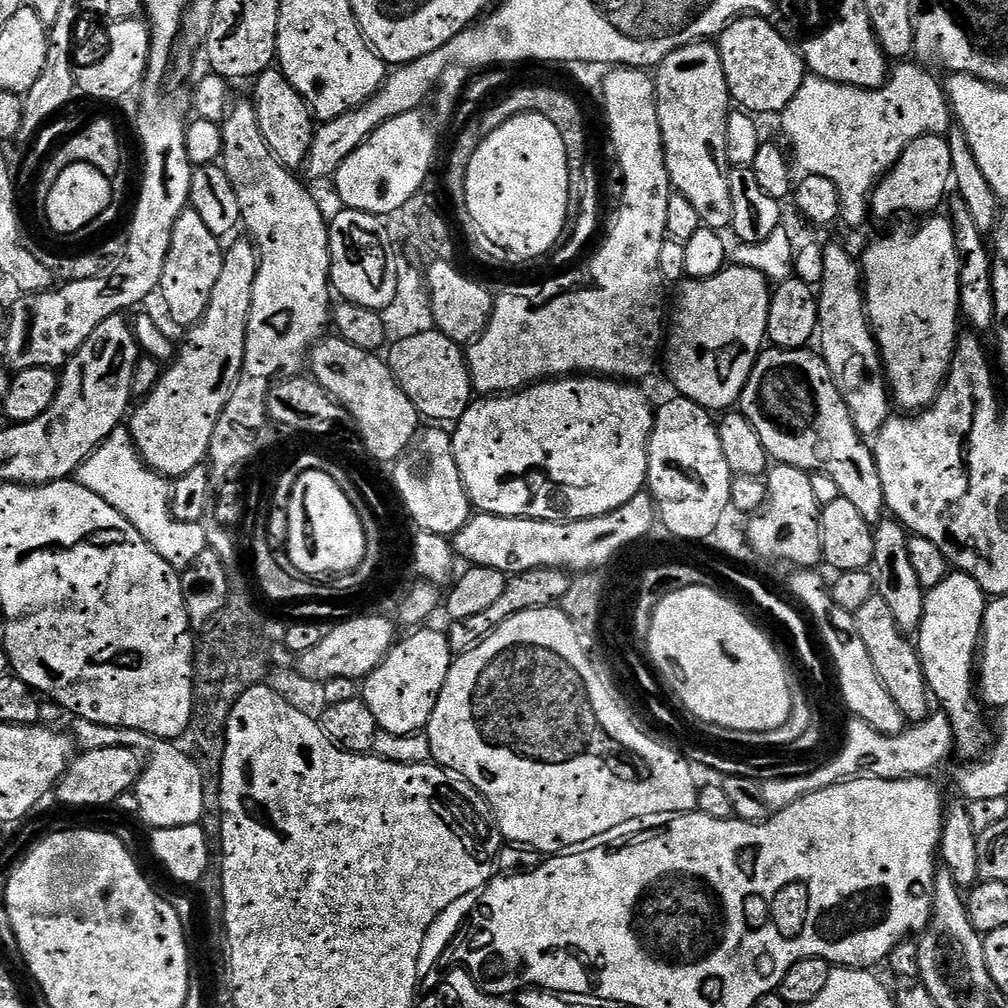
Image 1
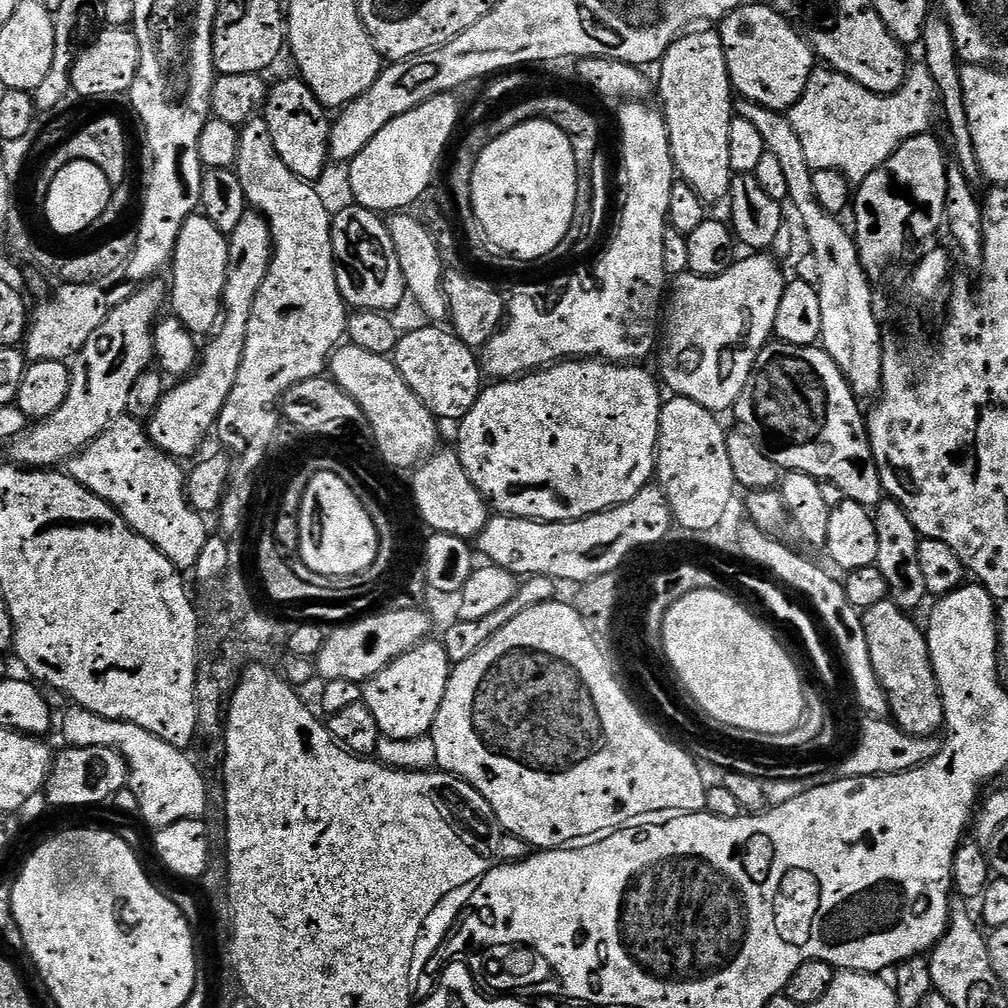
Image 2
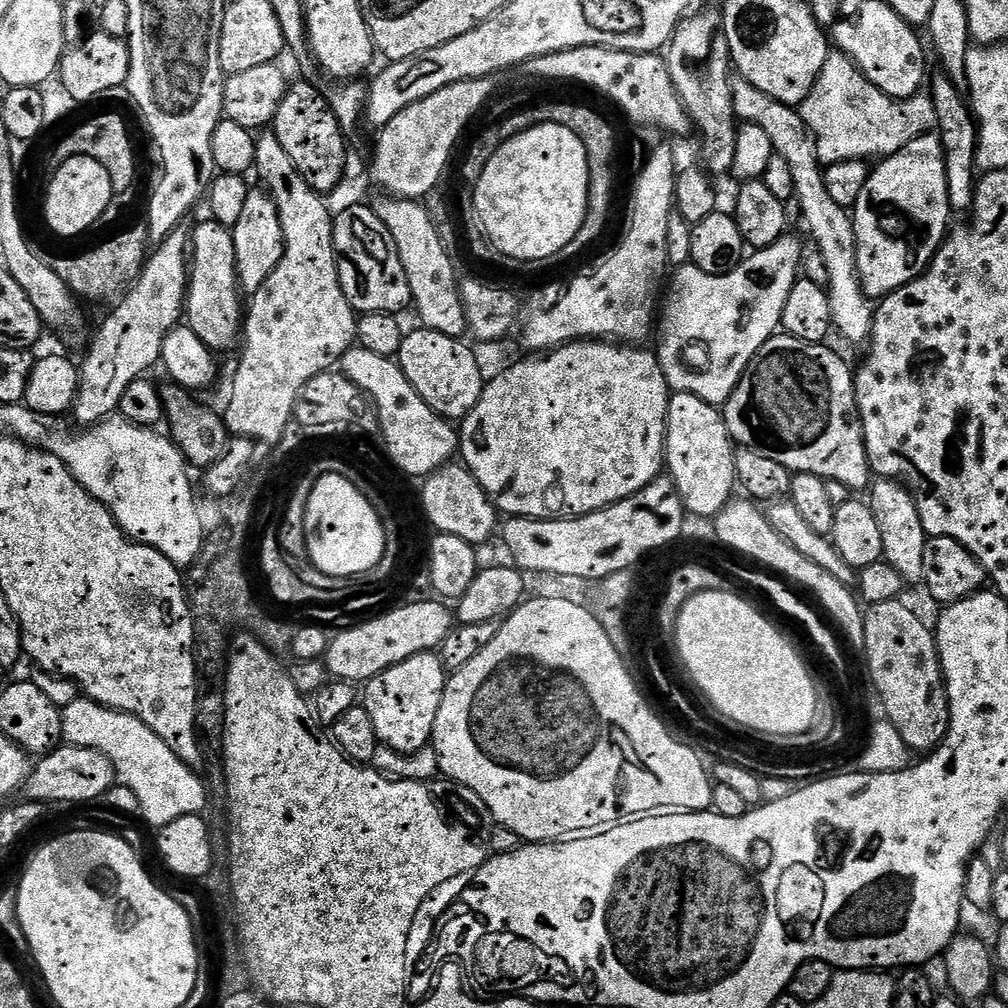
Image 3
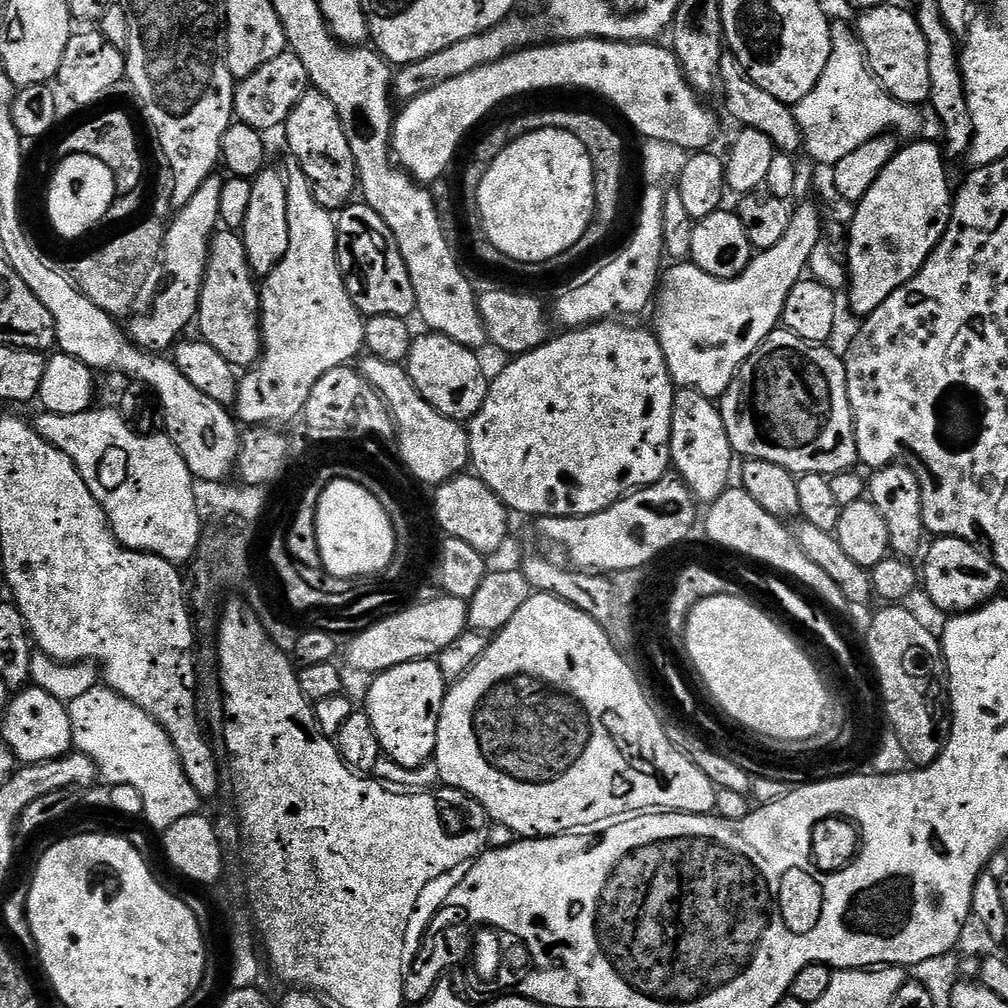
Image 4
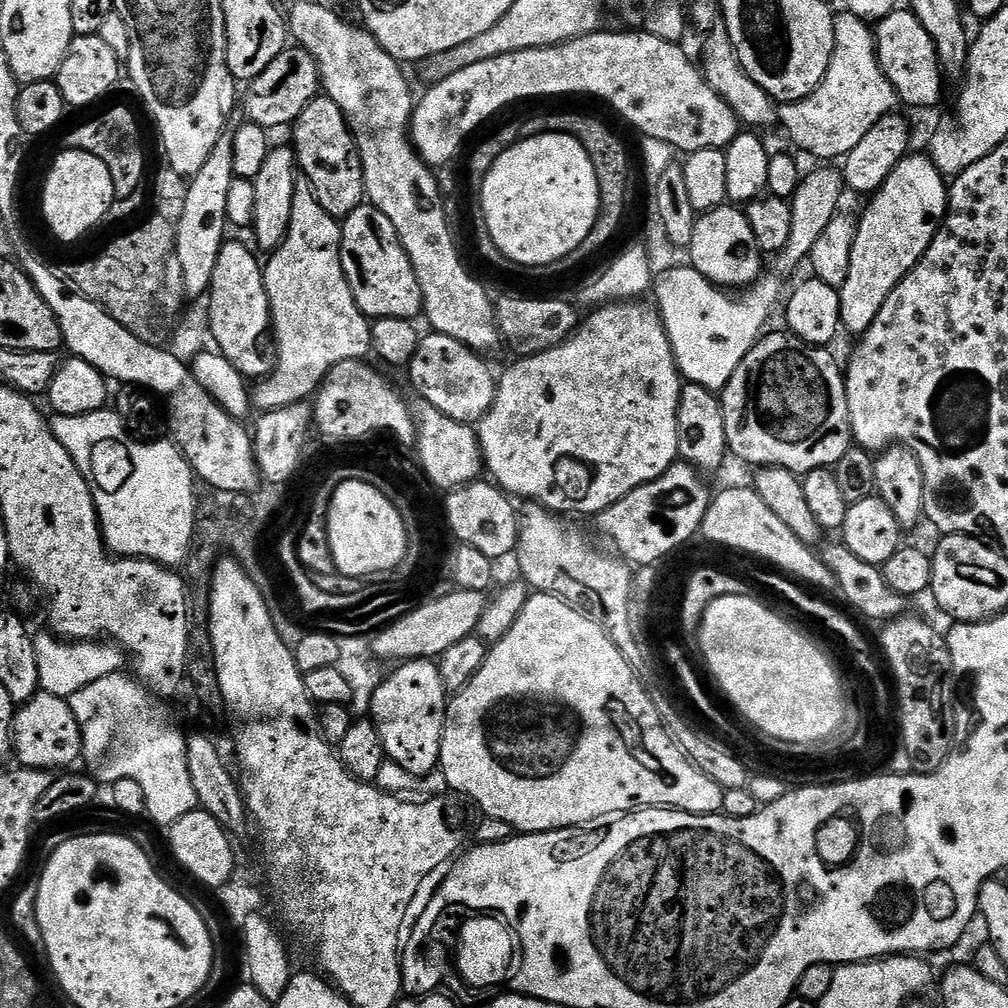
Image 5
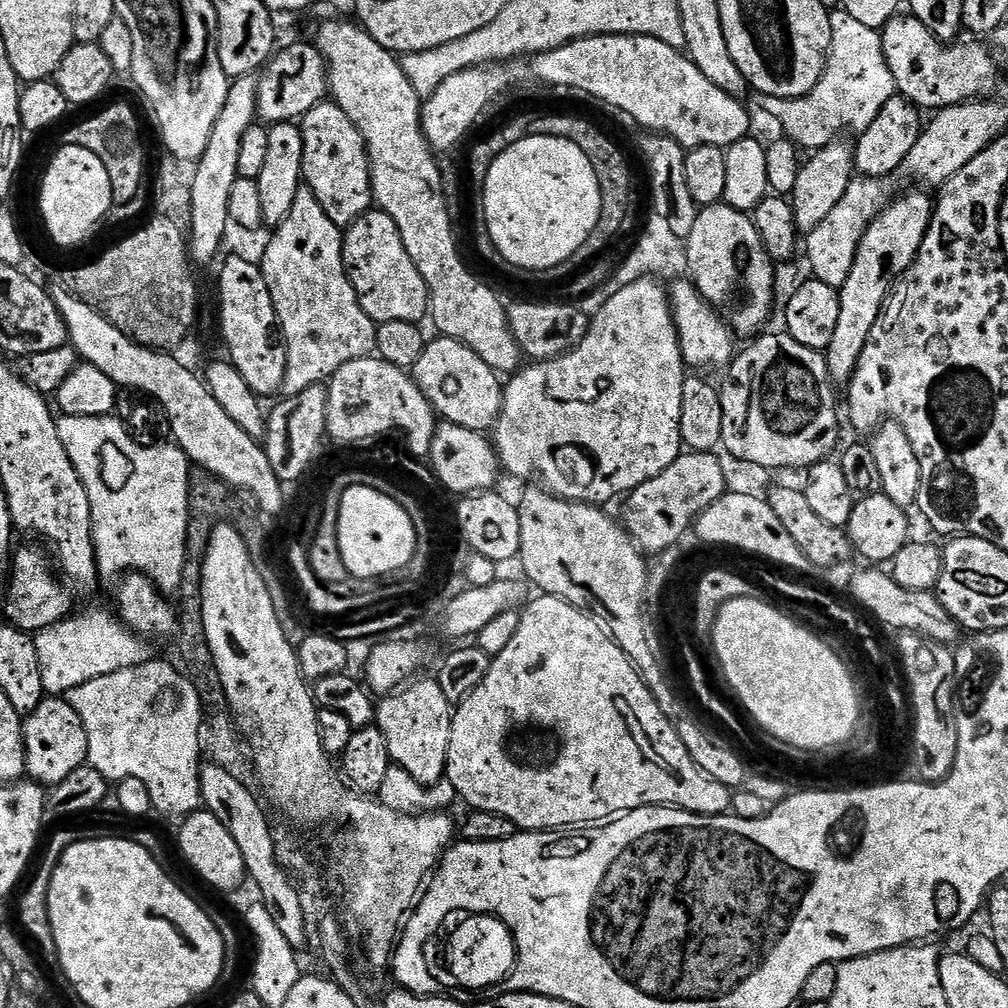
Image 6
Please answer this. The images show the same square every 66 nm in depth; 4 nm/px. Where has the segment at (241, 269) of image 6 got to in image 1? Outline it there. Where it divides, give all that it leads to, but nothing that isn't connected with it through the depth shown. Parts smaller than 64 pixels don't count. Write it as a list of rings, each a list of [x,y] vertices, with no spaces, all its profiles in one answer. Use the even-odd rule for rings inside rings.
[[[190,206],[185,208],[178,222],[174,222],[170,254],[166,254],[166,266],[162,270],[159,290],[170,306],[174,322],[180,324],[181,329],[191,329],[193,324],[204,317],[210,306],[214,286],[218,286],[218,278],[222,275],[225,249],[220,248],[220,244],[221,237],[210,234],[206,222],[202,222],[202,218],[198,218]]]

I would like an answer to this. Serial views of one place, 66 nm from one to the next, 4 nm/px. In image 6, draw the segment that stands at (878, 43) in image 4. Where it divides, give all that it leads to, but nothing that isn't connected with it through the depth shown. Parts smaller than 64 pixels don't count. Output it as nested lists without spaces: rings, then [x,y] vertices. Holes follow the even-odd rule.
[[[904,14],[896,15],[882,29],[882,46],[890,72],[894,74],[897,93],[921,110],[939,110],[995,97],[992,95],[1000,84],[1000,68],[993,49],[984,44],[962,43],[944,43],[922,22]]]

